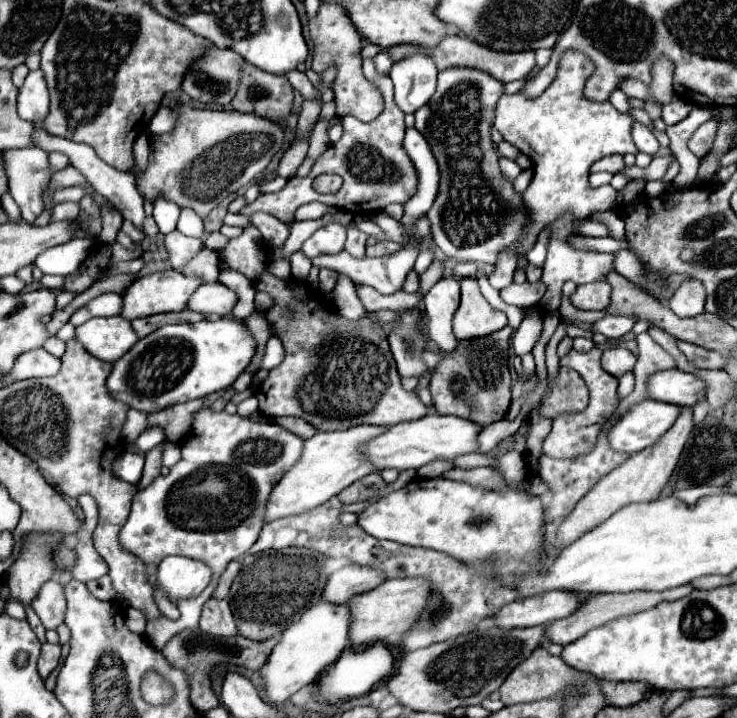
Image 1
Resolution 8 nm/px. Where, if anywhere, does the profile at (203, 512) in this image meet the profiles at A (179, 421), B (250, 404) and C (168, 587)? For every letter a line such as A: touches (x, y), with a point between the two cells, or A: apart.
A: touches (190, 425)
B: touches (242, 415)
C: touches (192, 559)

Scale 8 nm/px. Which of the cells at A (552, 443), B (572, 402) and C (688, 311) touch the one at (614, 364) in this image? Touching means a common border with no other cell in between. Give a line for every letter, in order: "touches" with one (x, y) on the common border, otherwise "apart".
A: touches (604, 368)
B: apart
C: apart

